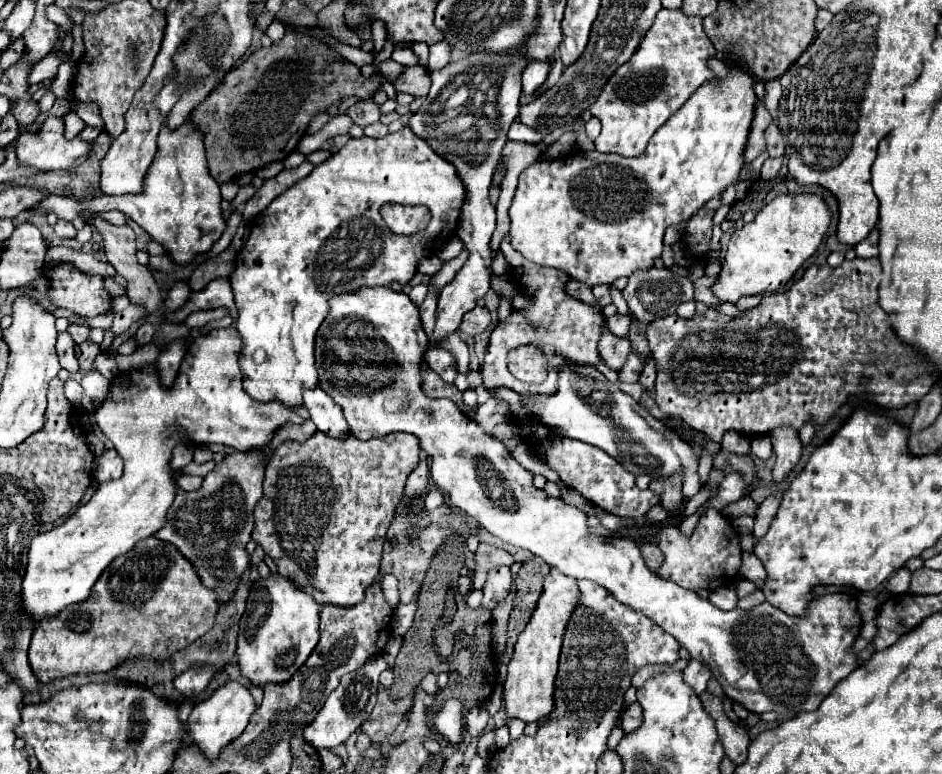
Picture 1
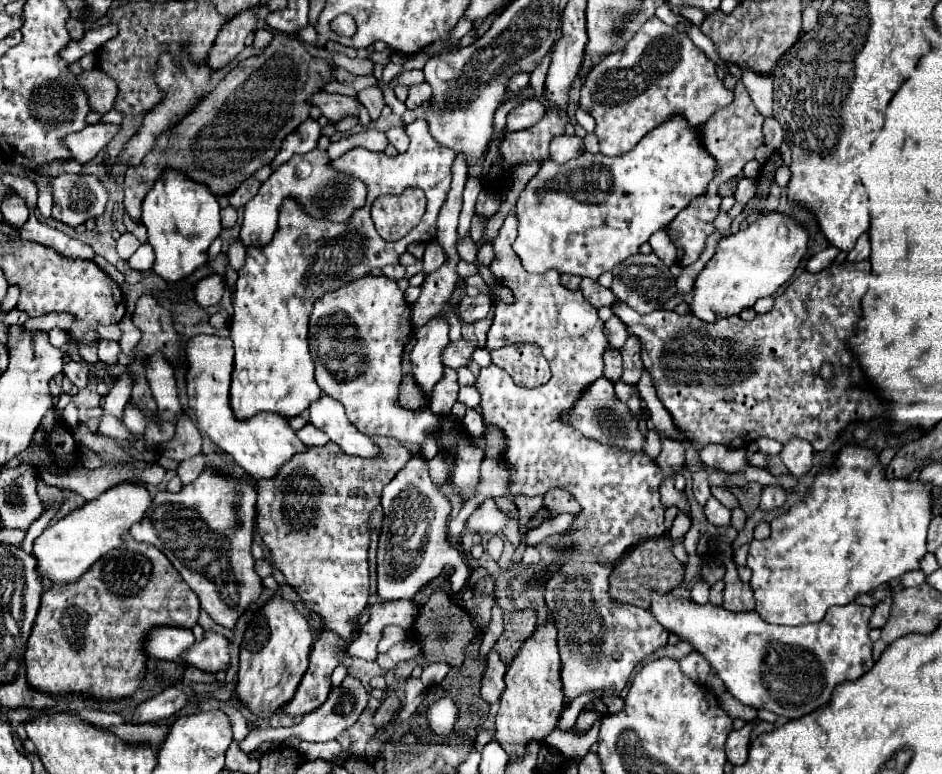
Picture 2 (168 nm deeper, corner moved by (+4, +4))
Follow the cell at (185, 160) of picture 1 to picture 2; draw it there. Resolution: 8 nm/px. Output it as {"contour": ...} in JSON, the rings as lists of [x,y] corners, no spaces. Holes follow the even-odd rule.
{"contour":[[[164,171],[142,203],[148,243],[156,251],[152,273],[166,281],[182,281],[208,263],[208,247],[220,235],[220,205],[208,187],[190,181],[178,171]]]}

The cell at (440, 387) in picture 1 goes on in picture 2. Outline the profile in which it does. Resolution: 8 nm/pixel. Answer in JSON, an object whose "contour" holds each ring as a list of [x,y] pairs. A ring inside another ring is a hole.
{"contour":[[[404,375],[404,379],[402,379],[400,391],[398,391],[398,403],[402,403],[402,407],[410,407],[410,409],[420,407],[424,403],[424,393],[414,383],[412,375]]]}

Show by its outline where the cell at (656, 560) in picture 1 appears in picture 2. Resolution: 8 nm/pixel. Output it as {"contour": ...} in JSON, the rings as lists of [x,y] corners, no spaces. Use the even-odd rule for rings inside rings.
{"contour":[[[654,537],[646,539],[634,549],[630,549],[614,567],[610,575],[610,597],[618,603],[636,605],[642,609],[650,609],[650,595],[652,591],[670,593],[672,589],[680,587],[684,581],[684,567],[672,555],[672,545],[668,537]]]}

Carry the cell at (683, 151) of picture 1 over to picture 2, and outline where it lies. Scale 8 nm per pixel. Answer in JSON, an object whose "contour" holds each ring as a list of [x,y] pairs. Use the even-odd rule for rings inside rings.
{"contour":[[[678,117],[650,131],[634,149],[618,157],[606,157],[602,153],[592,155],[586,151],[564,165],[544,161],[538,175],[528,181],[516,203],[520,225],[514,253],[528,273],[546,273],[554,269],[558,273],[598,279],[604,271],[612,271],[614,265],[636,255],[652,233],[666,227],[694,197],[706,191],[714,175],[716,161],[702,147],[696,127],[690,127]]]}

